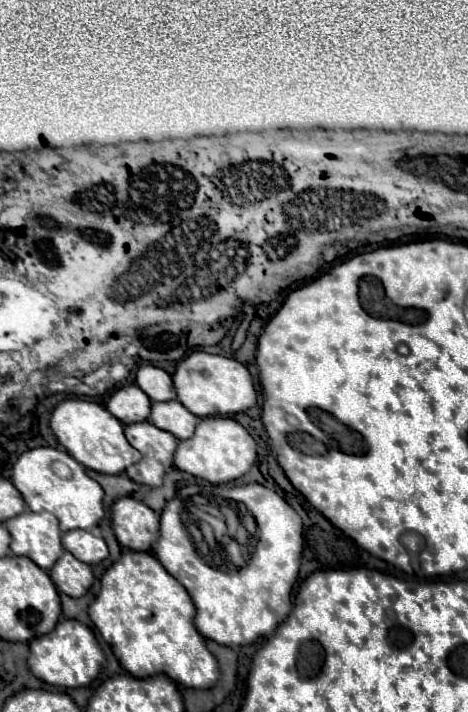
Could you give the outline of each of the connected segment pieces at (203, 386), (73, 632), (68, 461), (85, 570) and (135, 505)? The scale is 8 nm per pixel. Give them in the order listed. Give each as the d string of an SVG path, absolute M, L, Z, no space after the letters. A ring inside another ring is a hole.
M192 352L176 366L174 388L178 392L178 400L190 412L196 412L196 416L200 418L246 412L256 404L256 390L248 368L232 358L214 356L206 352Z
M62 618L50 634L38 636L30 642L28 666L36 678L40 678L50 686L60 686L60 688L88 686L98 676L102 662L104 654L96 642L94 632L86 624L80 624L78 620Z
M40 446L34 450L24 452L16 464L14 464L14 472L12 472L12 484L18 488L18 492L22 494L24 502L28 504L28 508L32 512L52 512L58 520L60 520L60 530L68 532L68 530L76 530L76 528L84 528L90 530L94 526L98 526L98 522L104 516L104 508L102 508L102 488L96 480L92 480L84 466L80 462L76 462L68 452L58 450L58 448L48 448L48 446ZM54 460L62 460L70 470L72 470L72 478L70 480L62 480L52 472L52 462Z
M64 552L64 556L54 564L54 568L48 572L52 582L58 586L60 592L80 598L88 592L92 586L92 568L80 560L76 560L70 552Z
M130 496L118 498L112 506L112 530L118 542L134 552L148 552L158 540L160 522L152 508Z

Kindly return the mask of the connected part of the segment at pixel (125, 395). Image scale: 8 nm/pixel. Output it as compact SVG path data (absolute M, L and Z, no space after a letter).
M134 384L118 388L106 406L122 424L144 422L150 416L150 398Z

